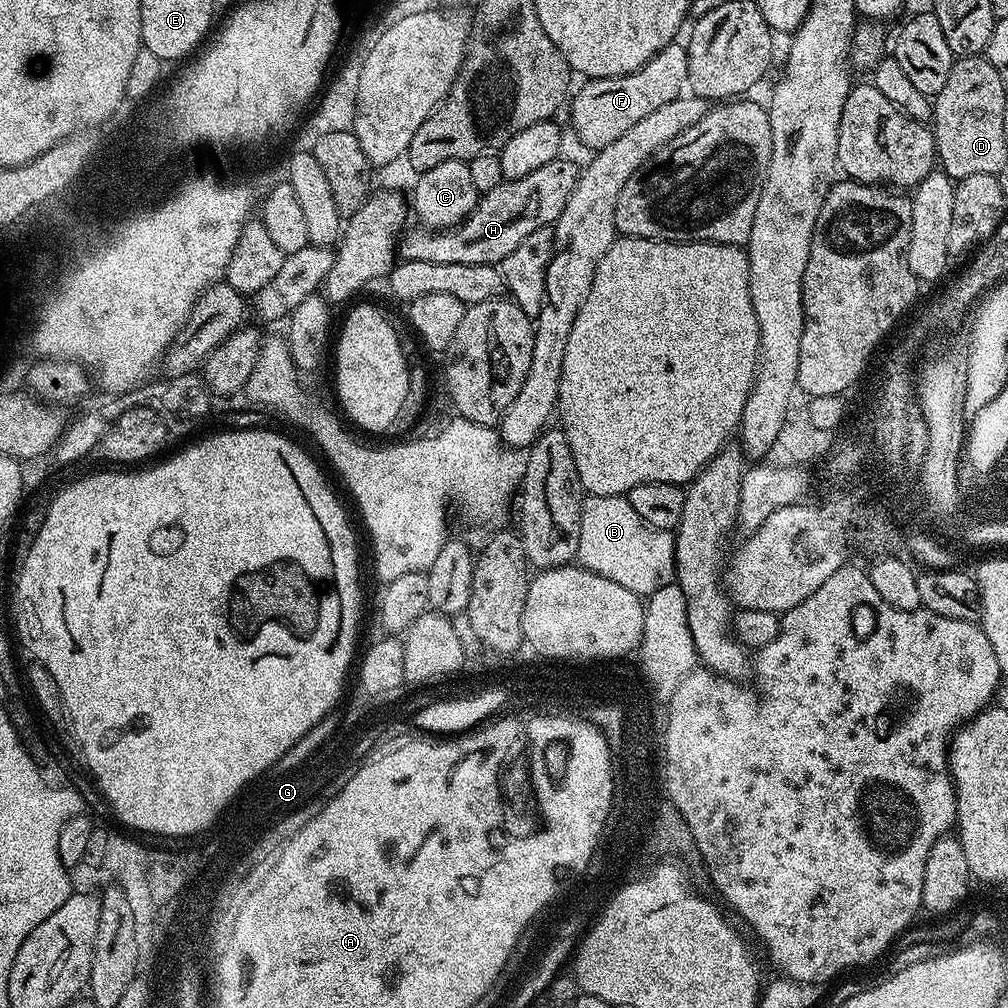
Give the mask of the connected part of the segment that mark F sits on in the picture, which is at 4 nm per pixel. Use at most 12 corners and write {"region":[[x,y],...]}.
{"region":[[687,47],[630,74],[592,78],[570,100],[593,150],[685,91]]}

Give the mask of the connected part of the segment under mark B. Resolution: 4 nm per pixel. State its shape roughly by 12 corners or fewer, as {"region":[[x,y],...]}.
{"region":[[624,496],[585,499],[576,555],[639,596],[675,579],[675,535]]}

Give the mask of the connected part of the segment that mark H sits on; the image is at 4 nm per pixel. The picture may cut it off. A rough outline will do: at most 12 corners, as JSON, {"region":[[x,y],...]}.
{"region":[[557,158],[483,193],[453,228],[409,227],[399,259],[499,265],[555,225],[579,176]]}

